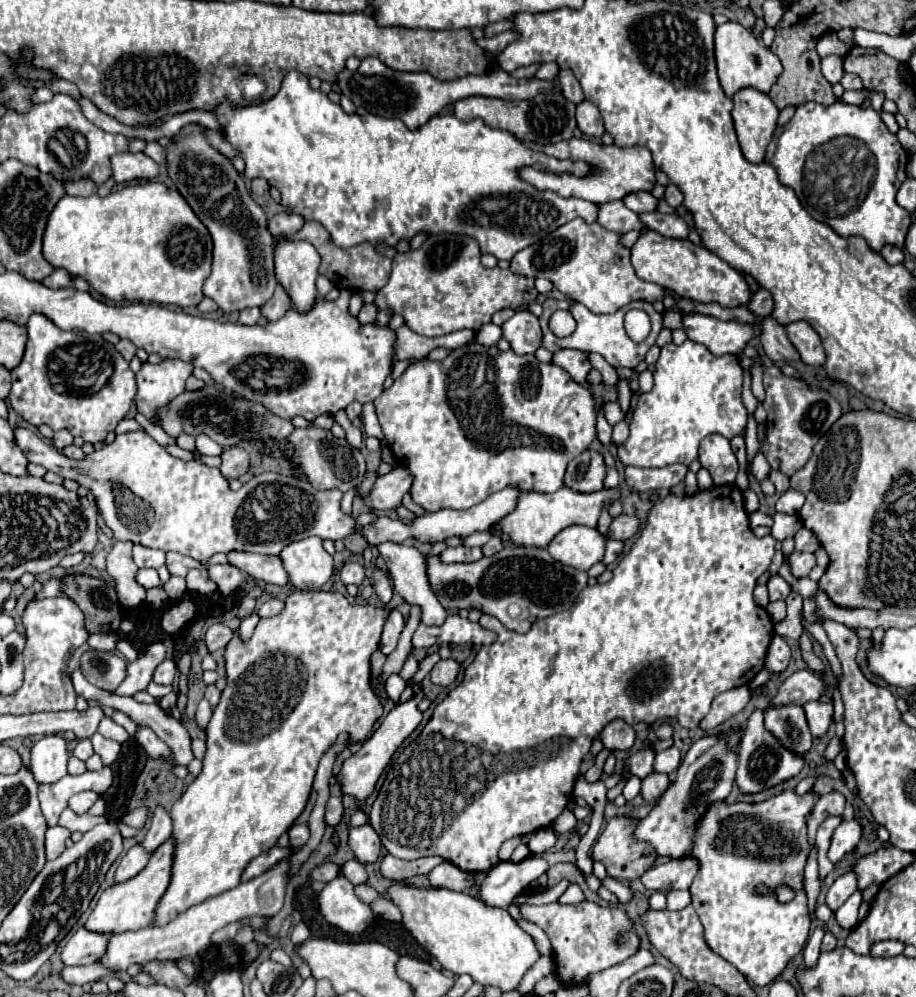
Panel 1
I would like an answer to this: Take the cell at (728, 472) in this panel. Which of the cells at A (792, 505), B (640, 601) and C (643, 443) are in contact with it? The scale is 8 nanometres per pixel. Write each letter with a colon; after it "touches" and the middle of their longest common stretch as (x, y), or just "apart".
A: apart
B: touches (724, 484)
C: touches (710, 434)

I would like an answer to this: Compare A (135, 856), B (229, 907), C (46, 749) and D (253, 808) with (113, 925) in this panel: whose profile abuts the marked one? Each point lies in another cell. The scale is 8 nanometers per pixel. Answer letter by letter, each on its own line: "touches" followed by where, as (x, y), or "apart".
A: touches (135, 874)
B: touches (131, 930)
C: apart
D: touches (168, 881)

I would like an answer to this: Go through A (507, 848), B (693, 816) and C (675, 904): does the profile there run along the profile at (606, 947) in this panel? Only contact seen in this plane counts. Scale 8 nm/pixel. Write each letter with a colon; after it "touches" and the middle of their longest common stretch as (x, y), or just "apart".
A: apart
B: apart
C: apart

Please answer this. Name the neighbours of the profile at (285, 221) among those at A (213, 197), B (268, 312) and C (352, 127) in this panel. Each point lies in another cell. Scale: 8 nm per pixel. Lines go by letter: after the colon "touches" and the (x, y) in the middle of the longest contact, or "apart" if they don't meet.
A: touches (268, 229)
B: apart
C: touches (296, 214)

